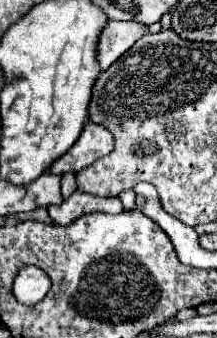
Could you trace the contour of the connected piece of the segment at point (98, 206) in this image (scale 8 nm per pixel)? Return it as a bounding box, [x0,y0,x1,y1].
[48,190,124,226]

